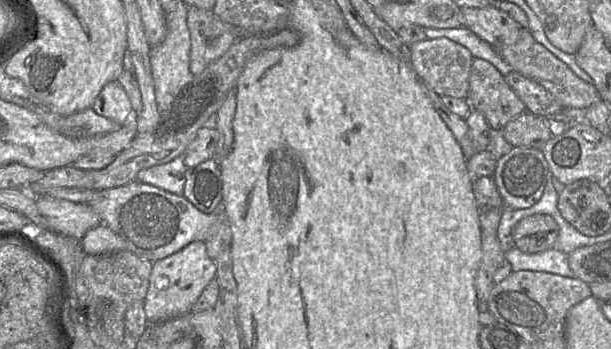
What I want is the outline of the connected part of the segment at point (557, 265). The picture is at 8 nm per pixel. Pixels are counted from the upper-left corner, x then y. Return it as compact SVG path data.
M514 247L505 253L505 260L511 263L513 272L520 270L543 271L576 278L569 265L569 254L555 248L528 254Z

